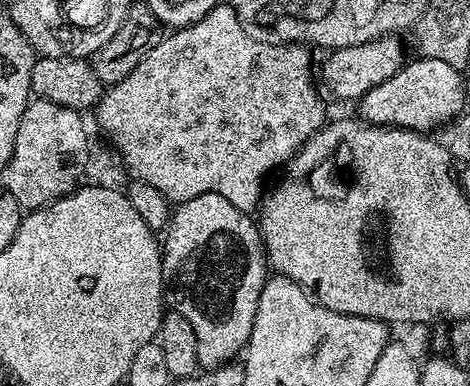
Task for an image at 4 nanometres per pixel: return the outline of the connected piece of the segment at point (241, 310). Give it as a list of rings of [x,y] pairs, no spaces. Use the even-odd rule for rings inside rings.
[[[204,193],[173,208],[161,248],[164,299],[173,311],[192,324],[192,330],[196,333],[199,368],[219,367],[237,360],[250,339],[256,305],[268,278],[266,249],[262,245],[257,222],[247,212],[236,209],[232,201],[216,193]]]

